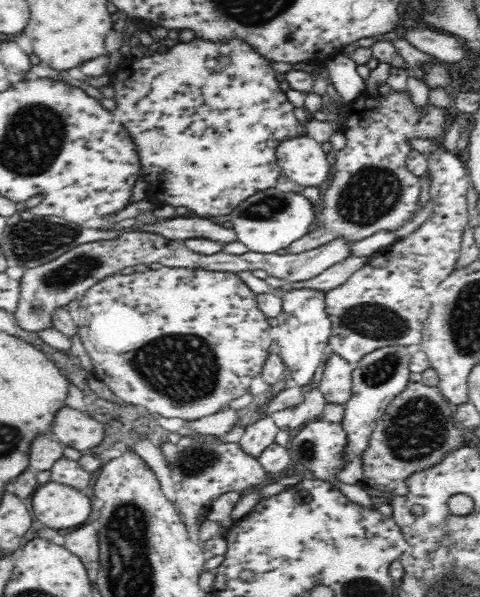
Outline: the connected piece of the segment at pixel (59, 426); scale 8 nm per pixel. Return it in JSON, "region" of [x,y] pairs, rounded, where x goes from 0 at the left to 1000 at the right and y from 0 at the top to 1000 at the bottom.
{"region":[[[144,680],[119,685],[108,712],[106,724],[131,745],[148,745],[173,759],[185,759],[185,749],[215,734],[215,710],[169,685]]]}

